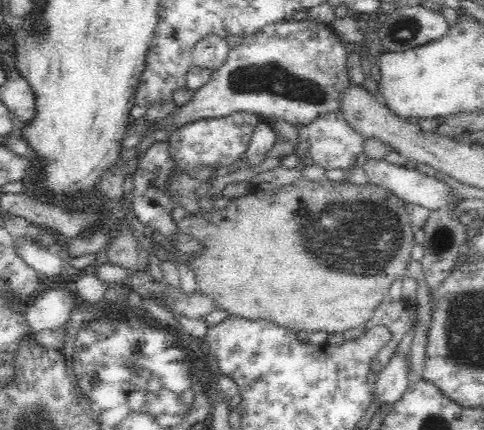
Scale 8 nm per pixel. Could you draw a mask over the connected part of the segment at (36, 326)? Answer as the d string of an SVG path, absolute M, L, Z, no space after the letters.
M64 288L43 291L24 310L32 333L41 330L58 330L68 320L69 314L83 303Z

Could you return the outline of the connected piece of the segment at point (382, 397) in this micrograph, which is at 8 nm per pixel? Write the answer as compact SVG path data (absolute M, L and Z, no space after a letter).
M396 350L390 363L380 370L374 384L375 401L378 406L393 407L407 389L409 383L410 364Z

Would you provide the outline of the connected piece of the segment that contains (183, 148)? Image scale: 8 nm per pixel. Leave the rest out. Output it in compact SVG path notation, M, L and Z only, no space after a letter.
M235 112L228 116L197 120L169 133L168 151L177 168L193 174L201 168L229 167L248 148L252 132L261 116L251 112Z

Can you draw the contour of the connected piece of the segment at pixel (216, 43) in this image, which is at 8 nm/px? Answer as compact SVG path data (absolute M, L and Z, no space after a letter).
M220 35L203 36L194 45L192 51L193 65L198 68L216 70L226 62L229 50L226 39Z

